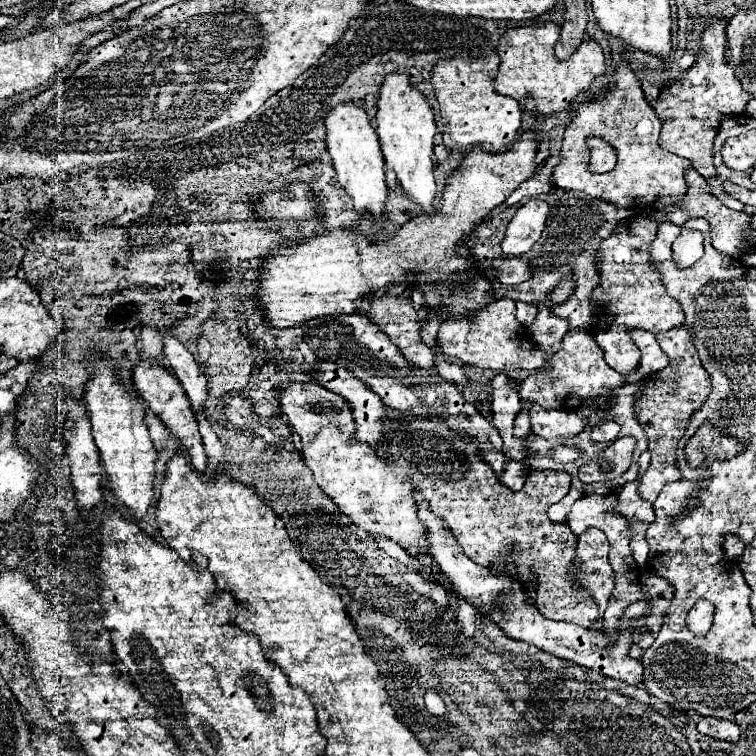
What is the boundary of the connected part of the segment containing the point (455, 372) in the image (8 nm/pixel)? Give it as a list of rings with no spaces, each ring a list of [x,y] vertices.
[[[438,357],[436,367],[438,367],[438,375],[442,375],[446,381],[450,381],[450,383],[454,383],[454,385],[466,385],[468,377],[464,375],[464,369],[462,369],[460,365],[448,363],[448,361],[444,361],[442,357]]]

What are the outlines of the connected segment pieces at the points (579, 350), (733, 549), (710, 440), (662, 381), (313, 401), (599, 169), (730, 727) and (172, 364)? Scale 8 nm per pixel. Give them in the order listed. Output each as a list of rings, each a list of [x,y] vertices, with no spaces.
[[[570,329],[562,339],[558,353],[548,359],[546,369],[536,371],[520,383],[520,401],[522,411],[514,423],[514,437],[520,441],[528,441],[532,435],[530,425],[530,407],[542,405],[544,409],[556,411],[576,411],[582,405],[590,405],[594,411],[610,411],[612,409],[612,391],[624,387],[626,379],[618,371],[610,369],[604,361],[602,349],[594,343],[594,337],[586,329]]]
[[[726,535],[726,545],[724,545],[726,555],[730,555],[732,559],[740,559],[744,553],[744,543],[740,539],[734,539],[734,535]]]
[[[700,427],[692,439],[686,443],[686,461],[690,469],[704,469],[708,465],[708,453],[716,457],[716,461],[732,459],[738,451],[742,451],[742,445],[734,439],[722,435],[720,431]]]
[[[680,327],[678,331],[668,331],[666,335],[656,337],[662,351],[670,357],[670,365],[650,377],[646,377],[646,387],[638,399],[636,415],[648,437],[648,451],[652,455],[650,467],[640,483],[640,497],[654,503],[658,493],[666,483],[678,481],[682,477],[676,465],[676,445],[682,439],[690,417],[704,405],[710,395],[710,375],[702,367],[698,359],[698,351],[690,339],[690,335]]]
[[[294,383],[286,389],[280,389],[280,411],[290,417],[290,425],[296,435],[302,439],[302,459],[312,469],[318,487],[340,505],[342,513],[346,513],[360,529],[386,537],[396,545],[404,547],[414,555],[428,553],[430,541],[426,535],[426,525],[418,519],[418,503],[416,493],[422,493],[428,501],[428,507],[434,515],[442,517],[446,527],[454,533],[456,541],[464,549],[464,553],[478,565],[488,567],[500,575],[510,573],[512,579],[518,579],[522,585],[536,585],[536,607],[540,615],[552,621],[566,621],[580,627],[590,627],[600,613],[598,603],[578,585],[580,563],[576,561],[576,545],[578,537],[564,523],[554,523],[548,519],[546,511],[550,505],[560,501],[570,489],[570,475],[564,471],[532,471],[528,481],[520,491],[512,491],[500,483],[494,469],[482,459],[478,451],[478,443],[470,439],[470,435],[452,431],[446,425],[446,419],[424,419],[424,417],[396,417],[400,415],[396,409],[386,407],[386,415],[394,415],[386,419],[386,437],[388,437],[388,459],[376,453],[376,447],[368,443],[354,441],[356,423],[352,419],[352,407],[346,399],[330,389],[308,383]]]
[[[588,139],[590,143],[590,169],[594,173],[606,173],[614,169],[616,163],[616,155],[614,149],[608,143],[600,143],[600,139]]]
[[[700,717],[698,721],[698,731],[702,735],[710,735],[714,739],[726,739],[726,741],[738,741],[740,737],[740,729],[736,723],[726,721],[726,719],[718,719],[718,717]]]
[[[164,335],[164,355],[168,361],[168,367],[176,373],[178,381],[182,383],[186,395],[192,401],[192,407],[196,411],[204,411],[206,401],[208,401],[208,391],[206,391],[206,377],[198,369],[198,363],[194,361],[192,353],[174,337]]]

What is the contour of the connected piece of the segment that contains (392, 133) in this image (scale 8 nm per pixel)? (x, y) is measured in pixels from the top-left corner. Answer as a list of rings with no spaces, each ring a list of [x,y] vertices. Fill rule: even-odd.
[[[400,73],[386,75],[378,97],[376,133],[382,145],[386,165],[396,173],[402,191],[408,195],[410,201],[420,205],[426,215],[432,213],[434,197],[438,191],[434,179],[436,123],[434,123],[434,113],[428,107],[424,95],[410,87],[408,75],[400,75]]]

